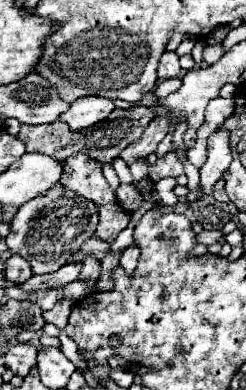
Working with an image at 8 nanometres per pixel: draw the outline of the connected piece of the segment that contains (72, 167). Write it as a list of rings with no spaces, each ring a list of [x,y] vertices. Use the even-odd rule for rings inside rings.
[[[73,154],[73,156],[69,156],[67,160],[65,160],[65,168],[63,168],[63,174],[61,174],[61,188],[63,190],[71,190],[71,192],[75,192],[77,196],[83,196],[83,198],[87,198],[87,200],[91,200],[95,206],[97,206],[97,210],[99,210],[99,224],[97,224],[97,230],[95,230],[95,238],[99,238],[99,240],[105,240],[105,242],[115,242],[115,238],[117,238],[117,234],[121,232],[121,230],[125,230],[125,226],[129,224],[129,220],[131,220],[131,214],[125,210],[125,208],[121,208],[121,204],[117,202],[117,196],[115,196],[115,192],[111,190],[111,186],[109,186],[109,182],[105,180],[105,176],[103,176],[103,172],[101,172],[101,164],[99,162],[95,162],[91,156],[87,156],[87,154]]]

